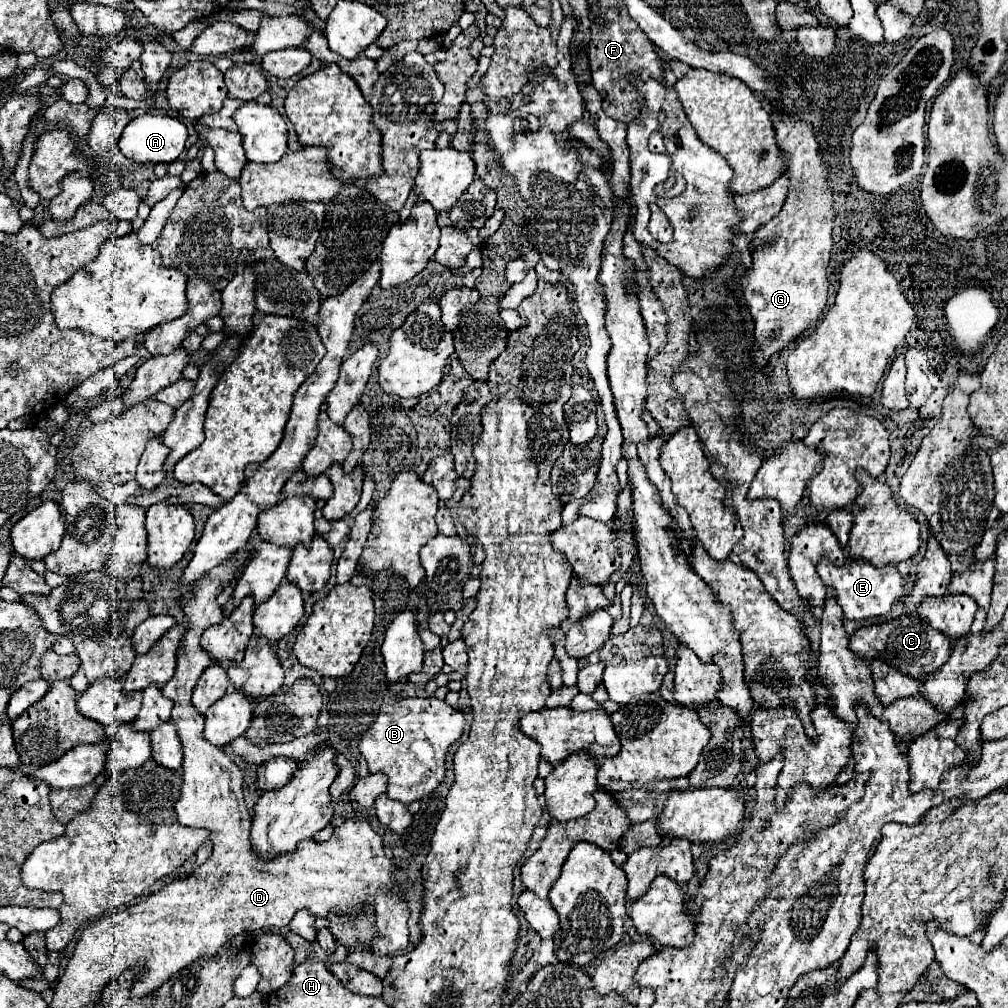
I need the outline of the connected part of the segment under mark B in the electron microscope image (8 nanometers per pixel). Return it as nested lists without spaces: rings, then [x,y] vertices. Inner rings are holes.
[[[435,697],[427,699],[397,699],[395,703],[383,705],[377,713],[375,723],[367,729],[367,733],[359,741],[359,751],[365,757],[369,765],[369,773],[385,773],[389,779],[389,799],[397,799],[405,805],[423,799],[429,795],[445,777],[445,753],[447,749],[461,737],[463,733],[463,713],[455,707],[447,705],[445,701],[439,701]]]

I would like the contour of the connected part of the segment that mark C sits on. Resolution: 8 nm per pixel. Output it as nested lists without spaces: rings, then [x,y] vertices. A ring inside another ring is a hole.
[[[901,615],[889,623],[857,629],[851,635],[849,647],[859,659],[871,661],[881,657],[887,665],[895,667],[897,671],[909,673],[911,677],[917,677],[919,681],[925,681],[929,673],[937,671],[949,659],[953,643],[943,633],[931,629],[919,615]]]

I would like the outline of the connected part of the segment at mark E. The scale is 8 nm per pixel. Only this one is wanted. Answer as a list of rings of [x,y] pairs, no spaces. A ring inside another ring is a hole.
[[[821,561],[817,565],[817,573],[827,587],[835,589],[835,593],[837,593],[835,599],[841,605],[845,619],[851,619],[851,621],[885,615],[885,613],[889,613],[891,605],[903,595],[903,579],[895,565],[877,569],[867,561],[847,561],[845,565],[835,567],[827,561]]]

